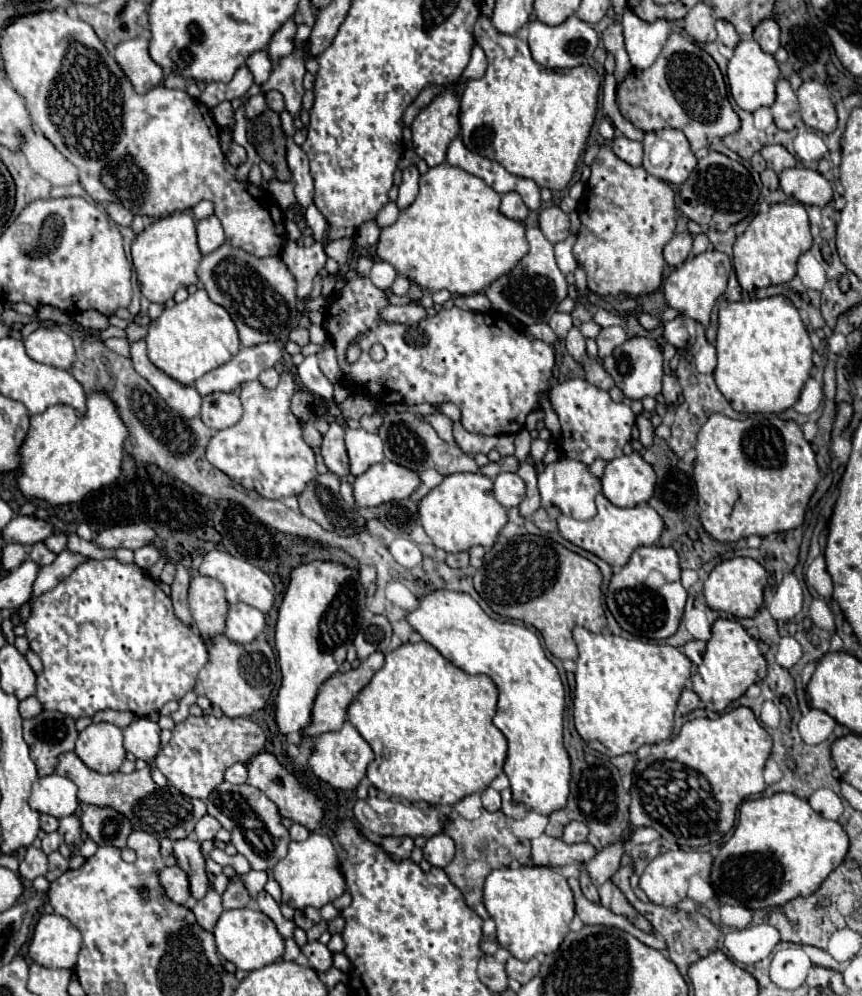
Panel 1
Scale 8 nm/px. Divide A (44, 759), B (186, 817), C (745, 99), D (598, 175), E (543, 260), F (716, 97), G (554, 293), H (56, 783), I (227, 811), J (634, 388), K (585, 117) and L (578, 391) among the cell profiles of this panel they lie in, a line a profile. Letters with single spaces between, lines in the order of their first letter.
A
B
C
D
E G
F
H
I
J
K
L

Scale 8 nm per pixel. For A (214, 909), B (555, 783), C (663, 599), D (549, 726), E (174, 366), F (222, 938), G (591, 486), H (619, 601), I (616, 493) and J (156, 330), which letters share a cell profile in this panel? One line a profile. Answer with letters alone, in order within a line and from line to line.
A
B D
C H
E J
F
G
I

